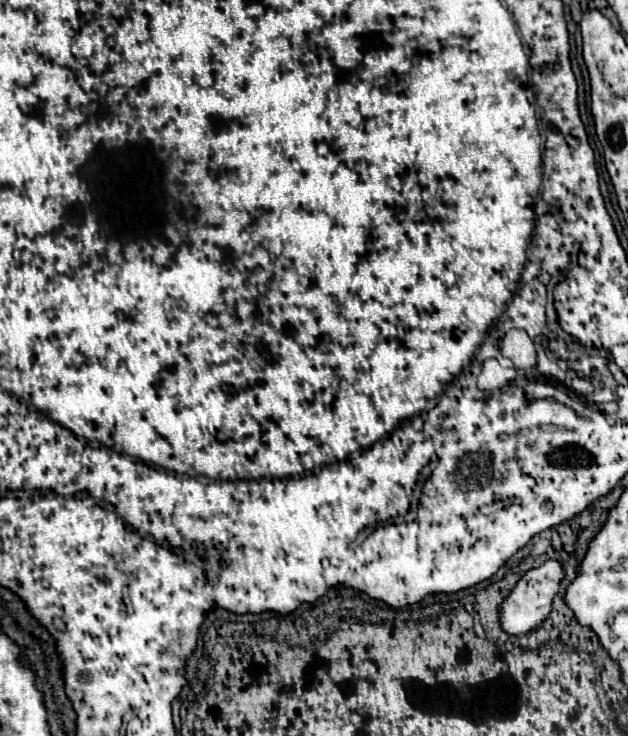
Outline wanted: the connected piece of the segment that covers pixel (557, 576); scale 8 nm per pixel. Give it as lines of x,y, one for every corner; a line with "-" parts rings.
545,561
541,567
527,571
525,577
511,591
511,597
505,598
500,605
502,629
505,629
507,634
518,637
531,633
531,631
537,631
553,611
553,601
555,601
555,595
559,593
559,585
563,577
565,577
565,569
561,567
559,561

